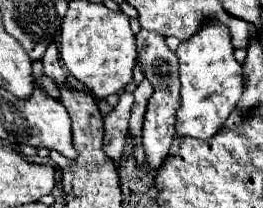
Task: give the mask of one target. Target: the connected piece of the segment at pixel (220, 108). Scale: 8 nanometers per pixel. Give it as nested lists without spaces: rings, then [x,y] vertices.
[[[207,22],[203,30],[197,30],[187,42],[181,42],[177,48],[179,66],[181,66],[181,108],[177,110],[177,134],[209,140],[213,138],[225,124],[231,110],[237,106],[243,94],[243,70],[241,64],[233,56],[235,46],[231,46],[231,34],[227,34],[227,26],[219,26],[219,22]]]

